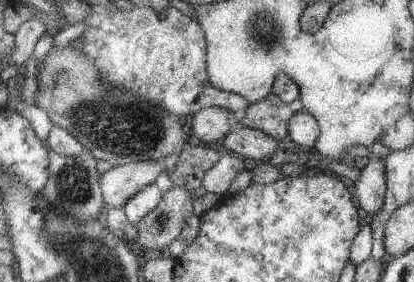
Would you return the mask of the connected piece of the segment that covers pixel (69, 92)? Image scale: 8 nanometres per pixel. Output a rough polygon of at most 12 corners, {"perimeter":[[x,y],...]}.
{"perimeter":[[52,46],[35,102],[96,159],[163,163],[184,120]]}

